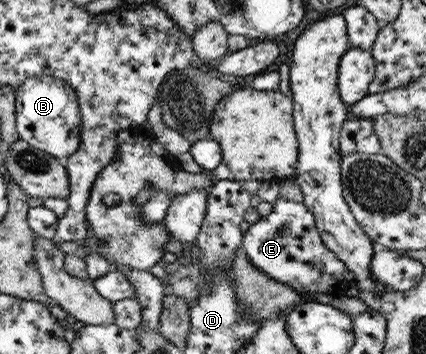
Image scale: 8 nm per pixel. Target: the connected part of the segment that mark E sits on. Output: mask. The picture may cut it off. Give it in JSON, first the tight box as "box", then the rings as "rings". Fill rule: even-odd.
{"box":[242,200,356,294],"rings":[[[275,200],[270,214],[260,217],[244,233],[242,248],[251,263],[264,274],[290,285],[301,294],[332,292],[343,294],[356,284],[356,278],[345,262],[338,259],[322,240],[315,225],[315,216],[303,202]]]}

